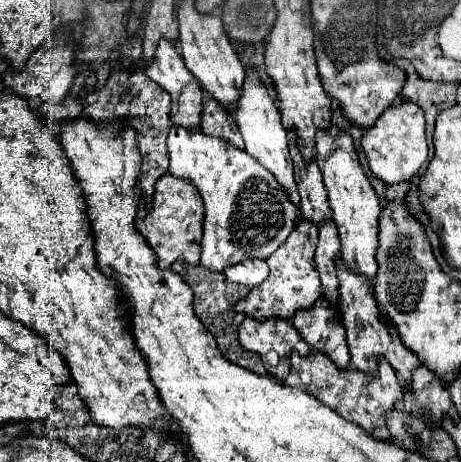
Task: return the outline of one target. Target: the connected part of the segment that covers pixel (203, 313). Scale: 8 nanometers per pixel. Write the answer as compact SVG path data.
M176 261L172 265L172 269L176 273L182 275L182 279L190 285L192 293L194 293L194 313L196 317L204 323L204 327L214 335L216 343L218 343L218 349L220 353L224 355L224 359L228 359L230 363L236 363L248 371L254 371L258 375L266 375L266 369L260 361L260 355L258 353L250 353L246 349L240 349L240 343L238 343L238 325L242 323L244 315L242 313L234 313L234 305L246 297L248 293L248 287L244 285L238 285L238 283L228 283L224 273L212 273L208 269L202 269L200 265L188 265L184 261Z

